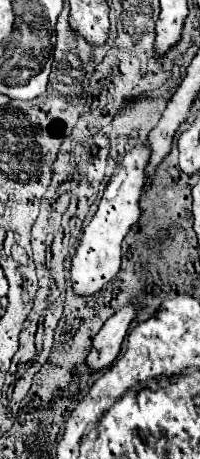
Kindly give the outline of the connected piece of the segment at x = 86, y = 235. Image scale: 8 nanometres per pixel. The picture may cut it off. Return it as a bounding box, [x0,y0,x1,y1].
[71,143,151,295]

